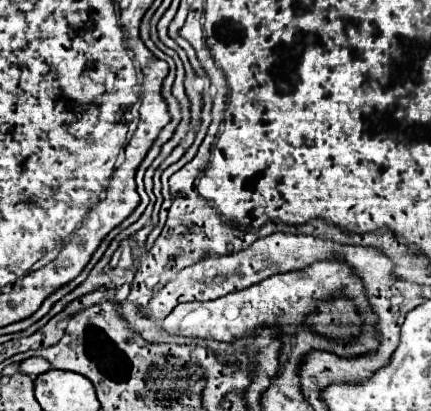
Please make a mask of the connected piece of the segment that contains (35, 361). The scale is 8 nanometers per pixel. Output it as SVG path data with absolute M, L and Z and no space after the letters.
M31 357L31 359L25 359L25 361L19 363L19 371L27 373L27 375L33 375L33 377L41 375L41 373L45 373L49 369L51 369L51 365L41 357Z

